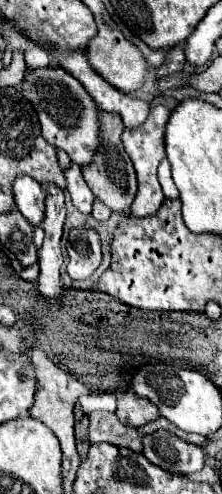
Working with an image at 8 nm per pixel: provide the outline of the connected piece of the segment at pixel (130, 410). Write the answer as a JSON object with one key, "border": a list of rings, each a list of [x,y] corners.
{"border":[[[132,391],[118,395],[116,415],[118,415],[120,423],[128,425],[128,427],[142,427],[144,423],[150,423],[160,417],[156,405],[152,405],[148,399],[140,397]]]}

